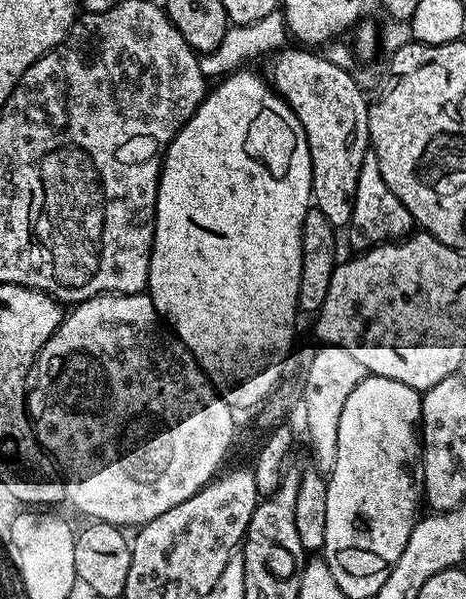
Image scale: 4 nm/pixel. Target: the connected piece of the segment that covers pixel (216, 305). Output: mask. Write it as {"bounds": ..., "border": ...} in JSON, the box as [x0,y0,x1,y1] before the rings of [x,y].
{"bounds":[147,68,313,408],"border":[[[240,68],[224,75],[208,91],[199,108],[183,124],[183,128],[169,141],[169,147],[161,160],[161,175],[157,181],[157,211],[153,217],[153,251],[149,257],[149,284],[147,293],[161,315],[164,325],[191,352],[191,356],[201,365],[201,371],[217,387],[218,394],[228,406],[240,408],[245,402],[245,390],[251,397],[260,399],[283,377],[281,365],[290,357],[294,349],[293,329],[297,326],[299,311],[299,276],[301,275],[301,233],[303,220],[311,209],[313,189],[311,188],[311,151],[303,124],[295,112],[283,101],[276,90],[264,77],[252,74],[249,68]]]}

